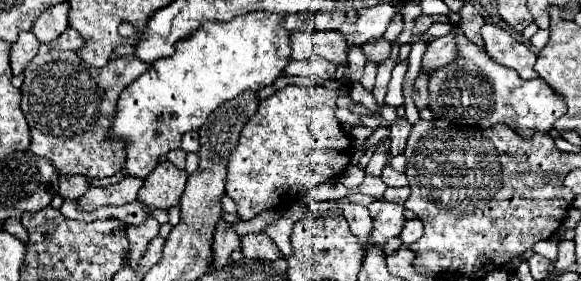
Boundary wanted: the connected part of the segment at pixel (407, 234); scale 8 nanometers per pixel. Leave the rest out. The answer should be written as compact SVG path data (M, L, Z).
M408 220L406 226L402 228L400 240L402 240L404 244L412 244L412 242L420 240L422 234L424 234L424 226L422 226L422 222L420 222L420 220Z

